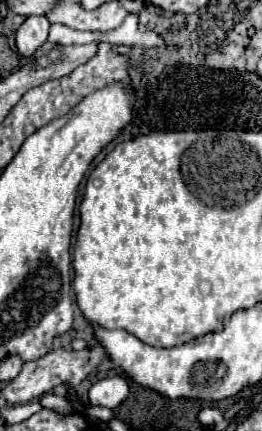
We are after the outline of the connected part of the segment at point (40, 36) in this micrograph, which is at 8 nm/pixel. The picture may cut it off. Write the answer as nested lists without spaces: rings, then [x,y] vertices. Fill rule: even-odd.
[[[29,16],[17,30],[17,50],[21,56],[31,58],[35,50],[47,41],[50,22],[45,16]]]

